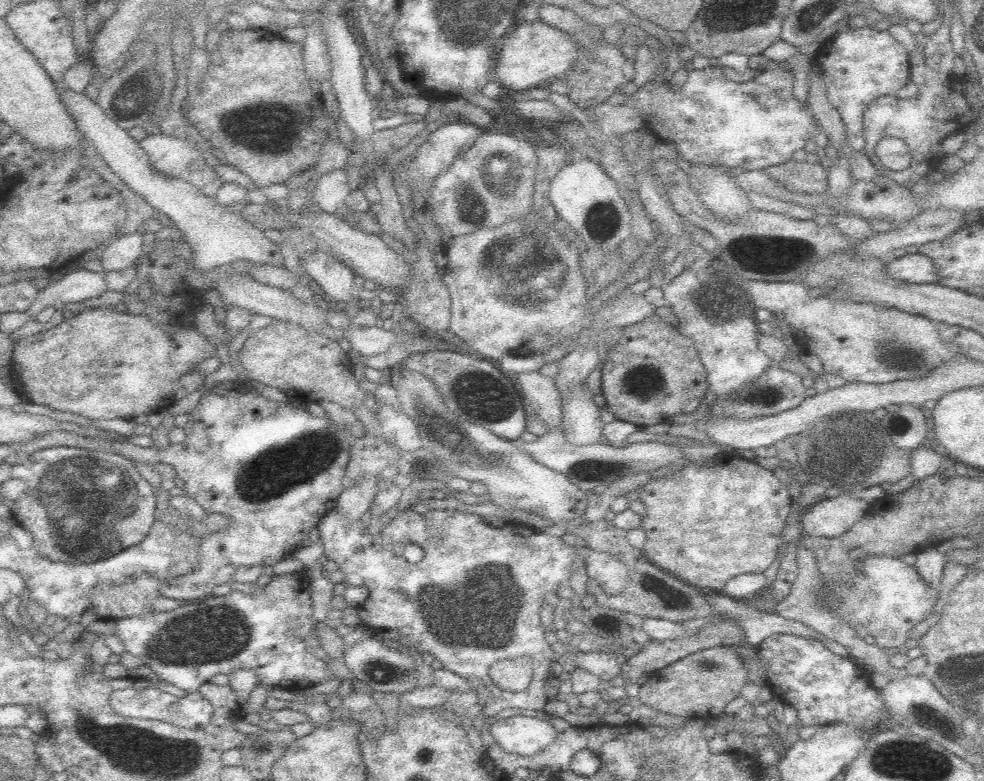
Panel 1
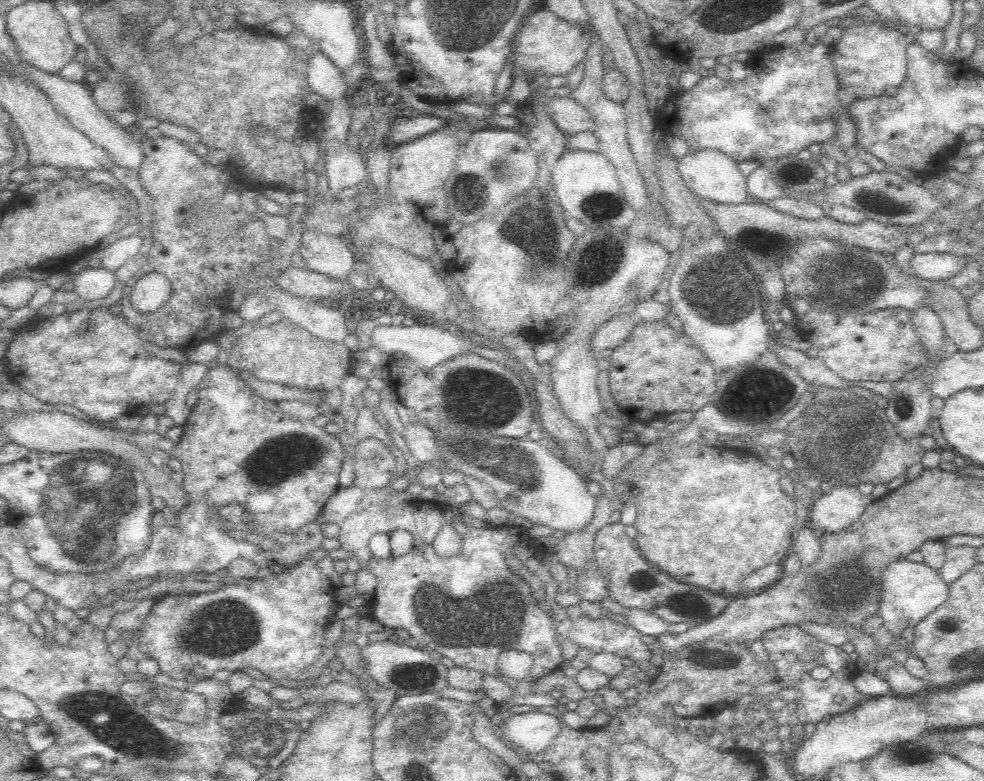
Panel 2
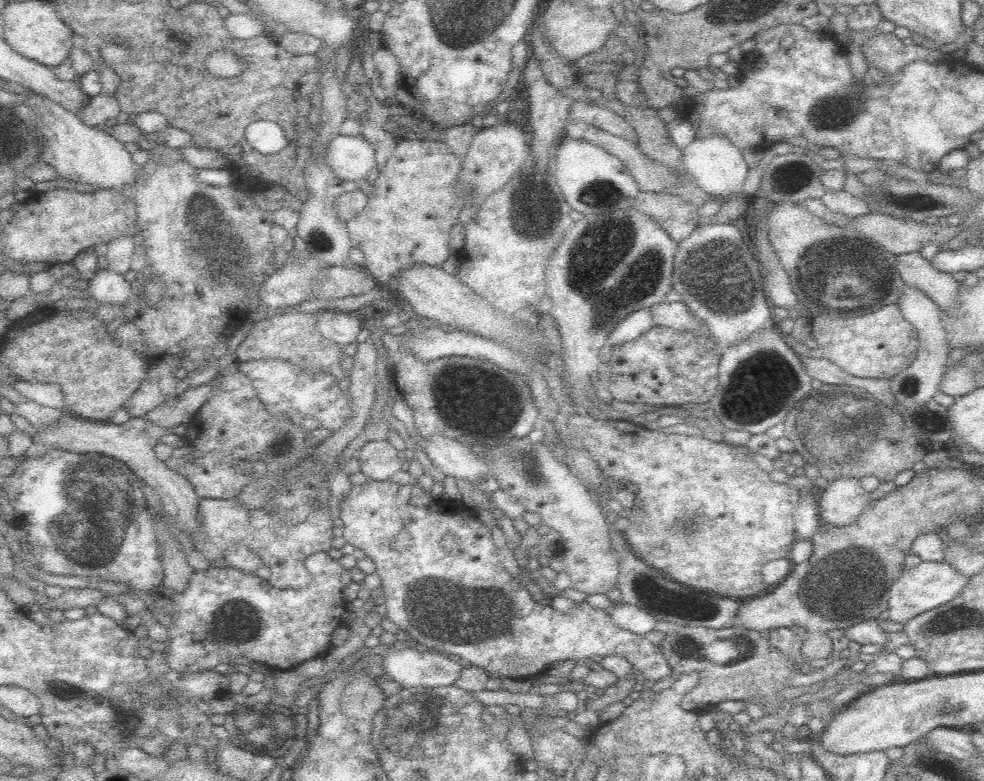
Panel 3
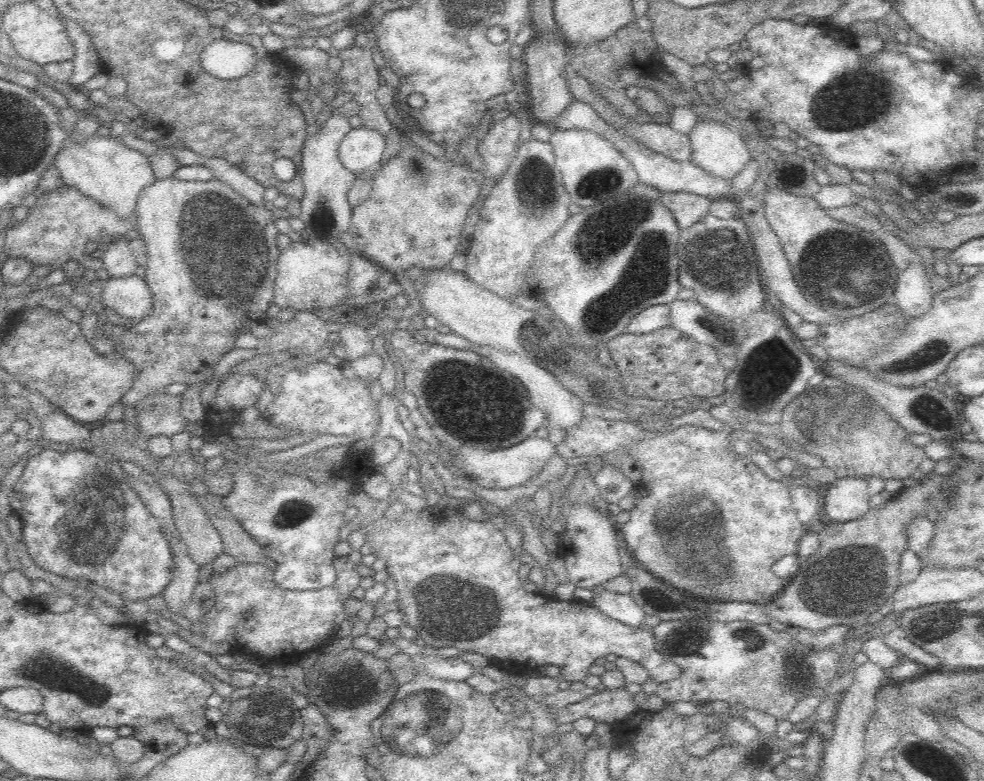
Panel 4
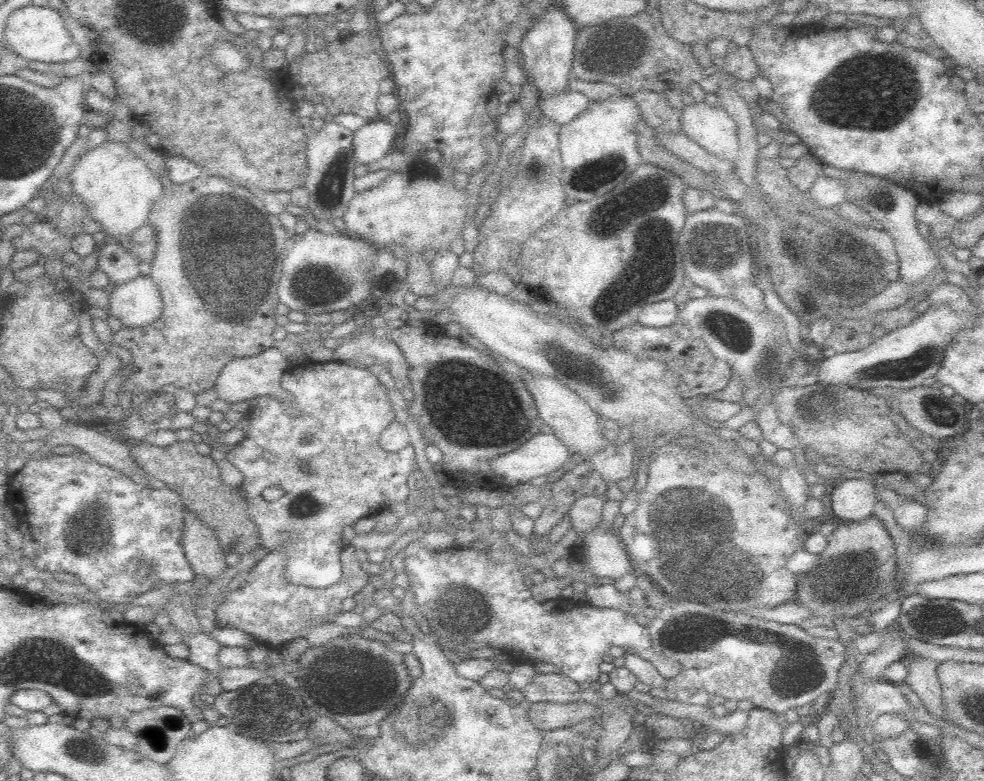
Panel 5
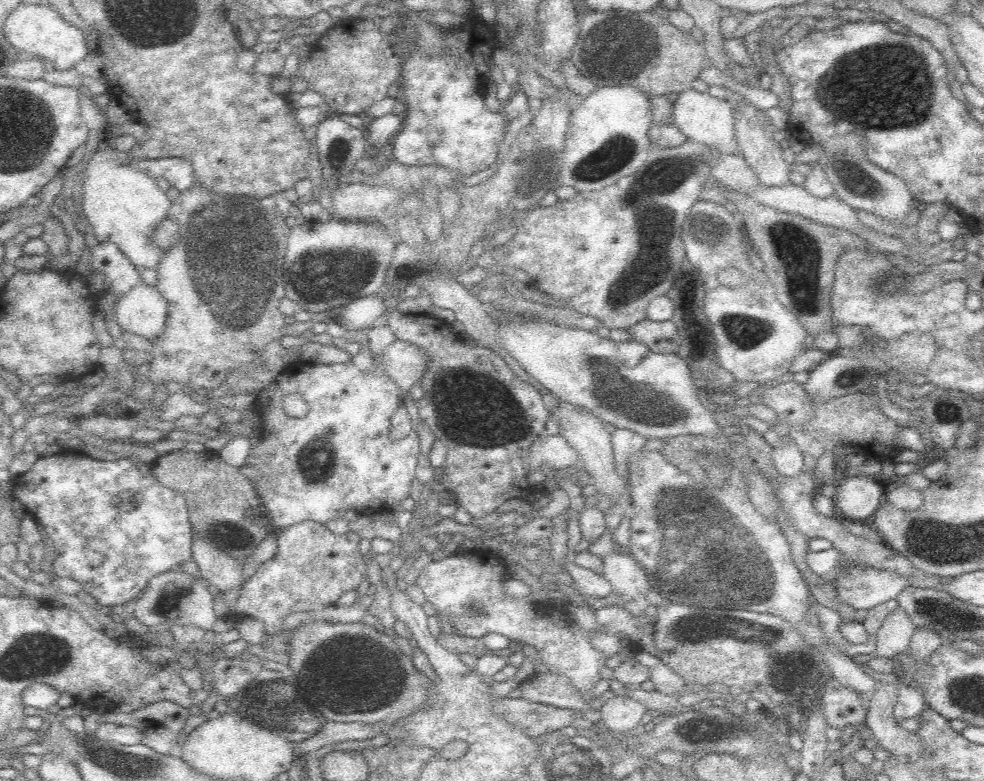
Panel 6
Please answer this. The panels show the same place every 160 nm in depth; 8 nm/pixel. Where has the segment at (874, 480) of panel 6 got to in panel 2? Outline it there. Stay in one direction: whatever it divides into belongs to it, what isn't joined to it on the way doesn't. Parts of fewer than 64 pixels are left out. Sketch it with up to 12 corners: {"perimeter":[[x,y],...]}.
{"perimeter":[[854,486],[832,487],[810,506],[818,533],[840,532],[871,501]]}

